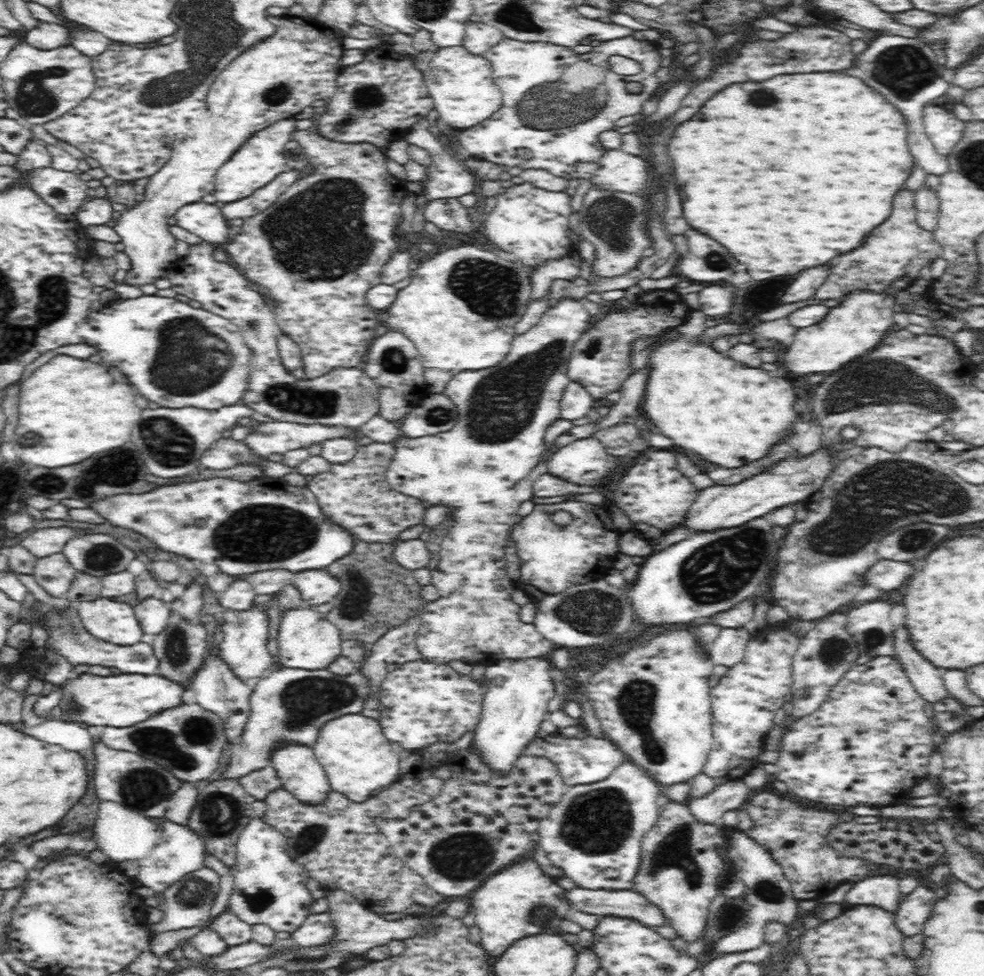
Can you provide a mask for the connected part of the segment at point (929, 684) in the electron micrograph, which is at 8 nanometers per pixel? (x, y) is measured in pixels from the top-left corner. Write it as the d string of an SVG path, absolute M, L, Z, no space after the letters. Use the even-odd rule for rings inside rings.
M905 625L900 626L900 628L894 632L894 646L896 653L898 653L897 659L902 669L914 685L917 693L926 702L933 703L934 701L949 696L940 675L942 670L931 666L927 660L924 660L922 656L911 647Z

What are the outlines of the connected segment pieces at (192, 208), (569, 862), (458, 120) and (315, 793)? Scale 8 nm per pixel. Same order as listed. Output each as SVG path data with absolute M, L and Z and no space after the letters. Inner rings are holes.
M198 201L185 204L173 214L171 221L182 230L216 246L228 242L232 236L227 221L223 220L220 209L214 203Z
M624 762L604 780L592 784L568 786L565 796L549 816L542 820L538 830L542 858L550 860L566 878L580 889L590 891L635 891L635 879L640 870L643 840L658 818L658 802L663 798L663 787L654 782L642 768Z
M463 46L440 48L421 71L433 109L452 128L467 129L488 120L503 103L503 94L491 75L491 64L483 56L470 54Z
M284 744L272 756L284 790L300 804L322 806L328 800L331 786L311 747L299 744Z

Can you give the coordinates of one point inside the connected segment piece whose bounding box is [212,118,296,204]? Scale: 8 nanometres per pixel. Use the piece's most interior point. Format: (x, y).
(262, 159)

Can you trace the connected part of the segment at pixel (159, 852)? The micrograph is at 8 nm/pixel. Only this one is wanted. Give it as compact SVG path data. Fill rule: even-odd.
M168 820L160 823L162 839L144 859L139 860L137 881L144 887L151 888L159 897L165 894L166 888L174 885L178 880L188 877L193 870L199 869L204 862L206 849L202 845L202 838L188 826L176 825Z

